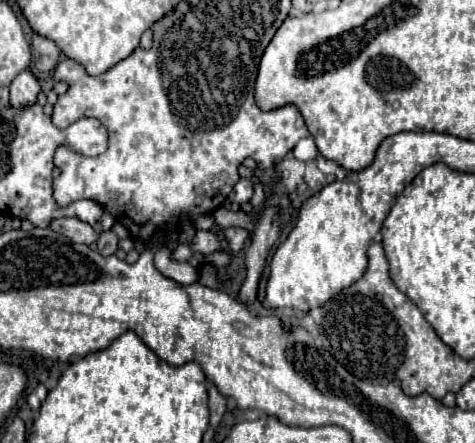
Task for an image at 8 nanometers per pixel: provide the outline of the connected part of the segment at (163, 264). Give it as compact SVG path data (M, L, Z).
M163 246L163 248L159 248L155 252L155 268L163 276L167 276L167 278L171 278L171 280L175 280L179 284L193 284L197 280L197 276L199 276L197 270L191 264L173 260L171 250L167 246Z

